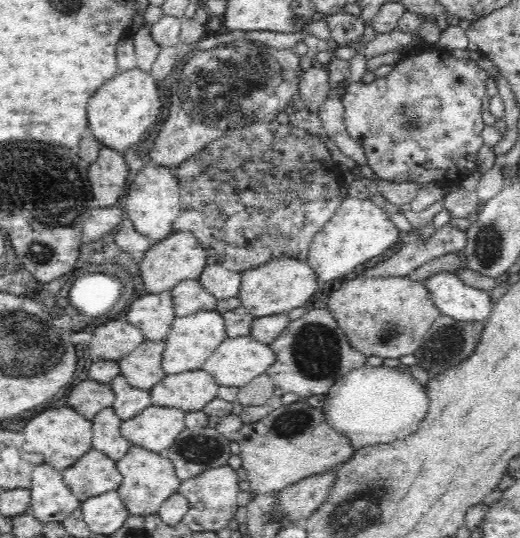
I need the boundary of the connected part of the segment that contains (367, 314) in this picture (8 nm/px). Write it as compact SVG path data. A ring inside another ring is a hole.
M351 275L342 282L346 284L330 296L328 309L337 320L338 327L348 337L352 348L367 357L399 359L401 356L413 354L420 348L436 318L442 315L433 304L424 283L407 276L374 278Z

